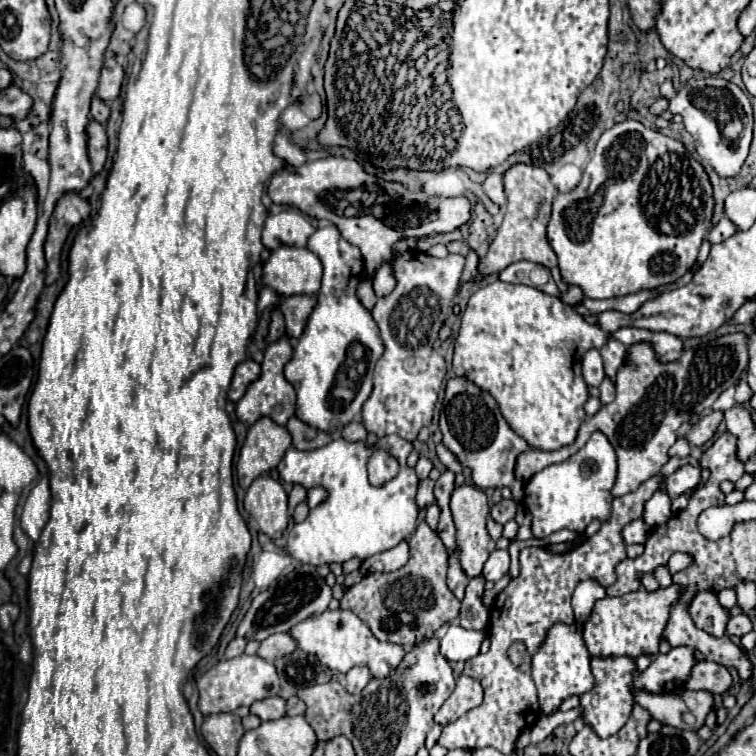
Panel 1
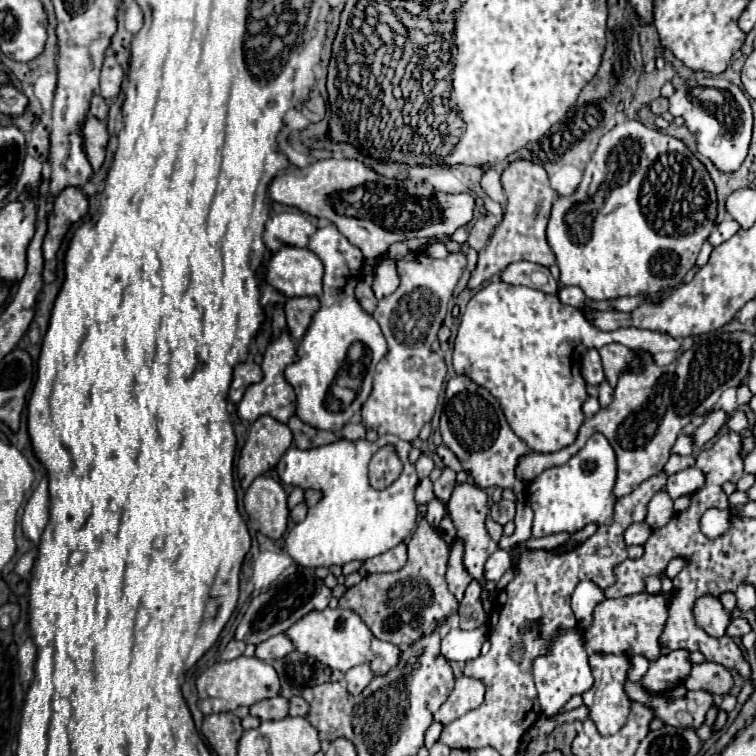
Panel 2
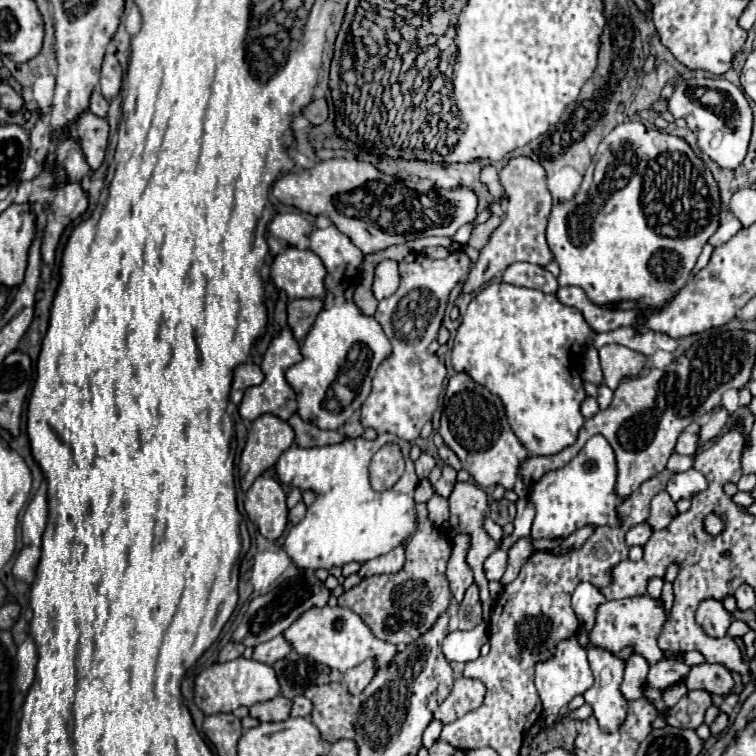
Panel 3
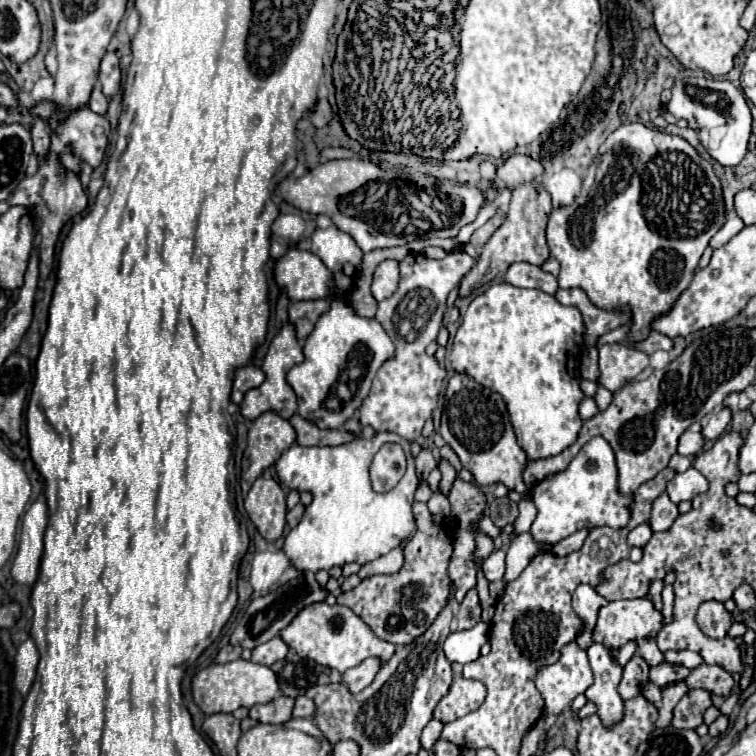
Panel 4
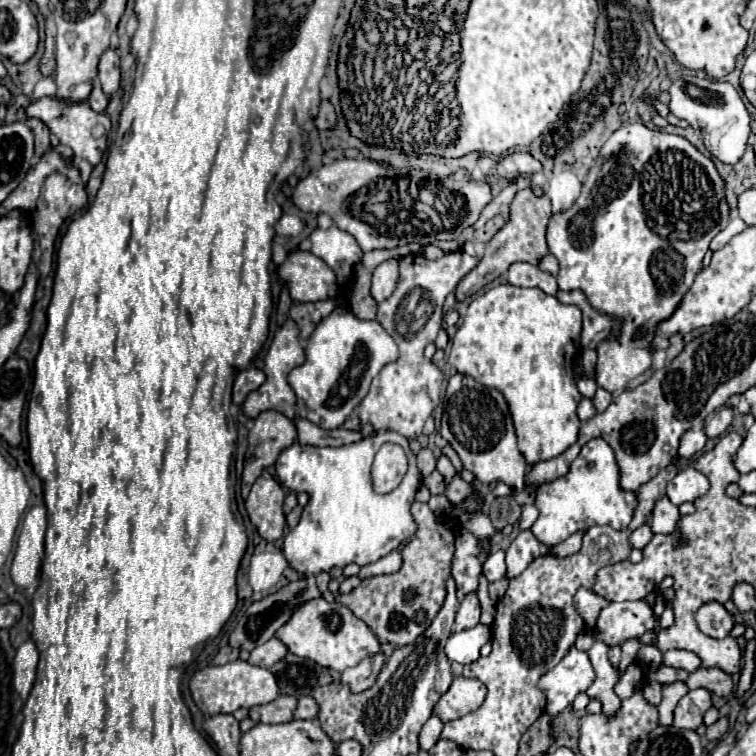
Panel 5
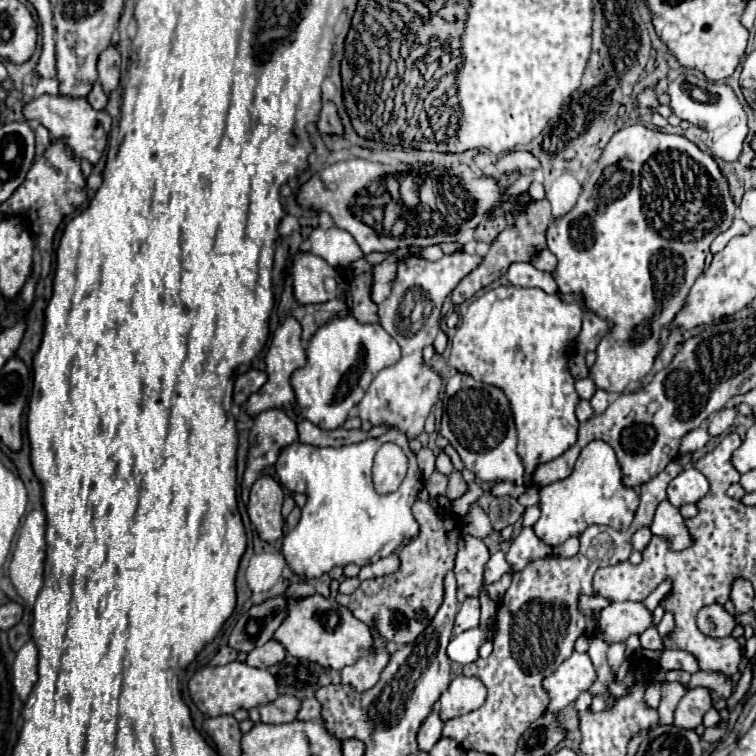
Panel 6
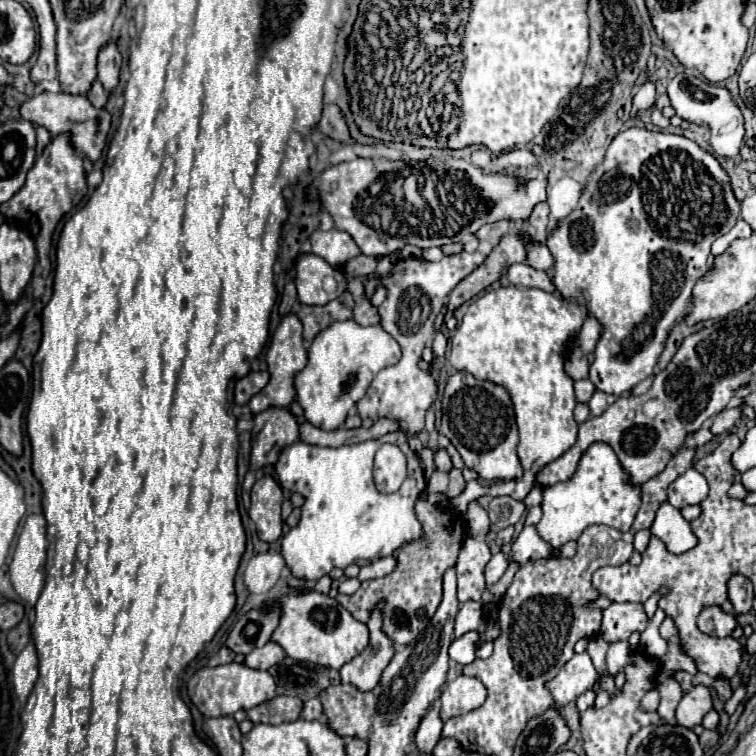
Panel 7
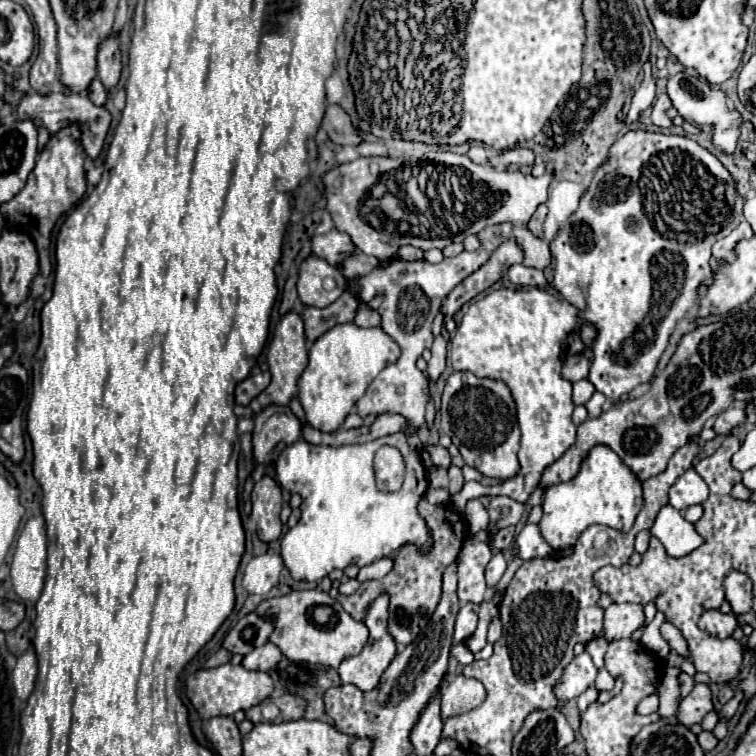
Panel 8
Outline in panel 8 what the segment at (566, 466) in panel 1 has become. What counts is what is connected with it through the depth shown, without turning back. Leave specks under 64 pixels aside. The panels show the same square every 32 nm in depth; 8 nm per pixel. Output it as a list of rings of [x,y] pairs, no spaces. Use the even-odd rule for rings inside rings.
[[[594,446],[574,480],[546,488],[542,502],[544,514],[538,526],[544,540],[554,550],[564,550],[574,546],[580,534],[592,524],[604,524],[618,532],[630,532],[642,506],[642,482],[636,474],[608,446]]]

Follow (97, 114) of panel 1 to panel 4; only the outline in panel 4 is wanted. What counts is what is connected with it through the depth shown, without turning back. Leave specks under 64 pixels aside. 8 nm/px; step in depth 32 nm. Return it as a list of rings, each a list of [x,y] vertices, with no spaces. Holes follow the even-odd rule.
[[[96,82],[94,90],[92,90],[92,96],[90,96],[90,102],[88,102],[90,110],[94,110],[96,114],[106,114],[106,108],[108,108],[108,98],[102,94],[100,90],[100,84]]]

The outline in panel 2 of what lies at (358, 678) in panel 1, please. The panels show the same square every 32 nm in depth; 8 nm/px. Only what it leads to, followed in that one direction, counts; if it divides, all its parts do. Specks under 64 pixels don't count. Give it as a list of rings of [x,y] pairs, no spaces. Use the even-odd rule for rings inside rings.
[[[364,662],[360,666],[354,666],[344,674],[344,680],[346,680],[346,686],[348,686],[350,694],[360,694],[370,684],[372,678],[374,678],[374,672],[372,672],[368,662]]]

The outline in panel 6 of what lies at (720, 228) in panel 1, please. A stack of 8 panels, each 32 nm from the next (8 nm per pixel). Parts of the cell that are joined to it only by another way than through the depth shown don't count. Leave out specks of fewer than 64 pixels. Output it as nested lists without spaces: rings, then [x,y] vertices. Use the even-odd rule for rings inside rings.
[[[736,216],[736,218],[734,218],[734,224],[732,224],[724,234],[720,234],[720,236],[716,238],[716,240],[720,240],[720,250],[724,250],[726,244],[728,244],[734,236],[742,236],[744,232],[750,232],[750,226],[744,224],[744,220],[742,220],[740,216]]]

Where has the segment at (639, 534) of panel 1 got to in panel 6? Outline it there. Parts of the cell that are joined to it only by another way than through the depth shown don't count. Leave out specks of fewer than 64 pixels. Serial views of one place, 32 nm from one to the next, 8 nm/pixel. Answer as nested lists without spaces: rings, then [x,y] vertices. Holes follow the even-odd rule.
[[[640,528],[638,532],[634,532],[634,536],[632,536],[632,546],[634,546],[634,550],[642,552],[642,550],[648,546],[650,538],[652,538],[650,528]]]

